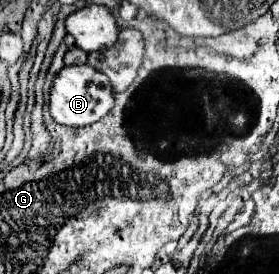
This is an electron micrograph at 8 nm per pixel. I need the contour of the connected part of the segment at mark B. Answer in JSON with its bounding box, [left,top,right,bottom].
[49,65,115,127]

